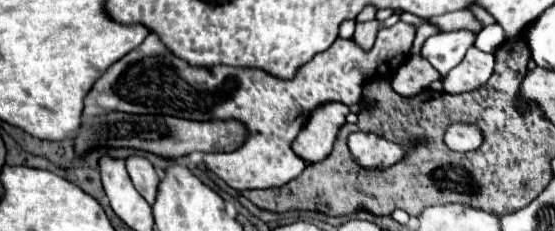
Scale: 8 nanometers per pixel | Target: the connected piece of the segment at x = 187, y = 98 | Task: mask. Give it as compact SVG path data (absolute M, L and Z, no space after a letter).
M377 20L357 23L353 40L338 38L330 50L306 62L290 80L274 78L274 74L266 70L246 66L210 66L210 70L204 66L190 66L182 62L182 58L170 54L158 34L150 34L138 48L128 52L98 78L92 92L84 98L84 114L98 116L100 110L118 110L130 114L166 114L188 120L242 120L250 132L248 142L244 142L238 152L204 156L206 166L236 190L284 186L306 168L306 162L292 152L290 142L308 120L308 114L326 102L342 102L346 106L358 104L364 80L392 76L408 56L416 28L406 22L396 22L390 28L380 27Z

